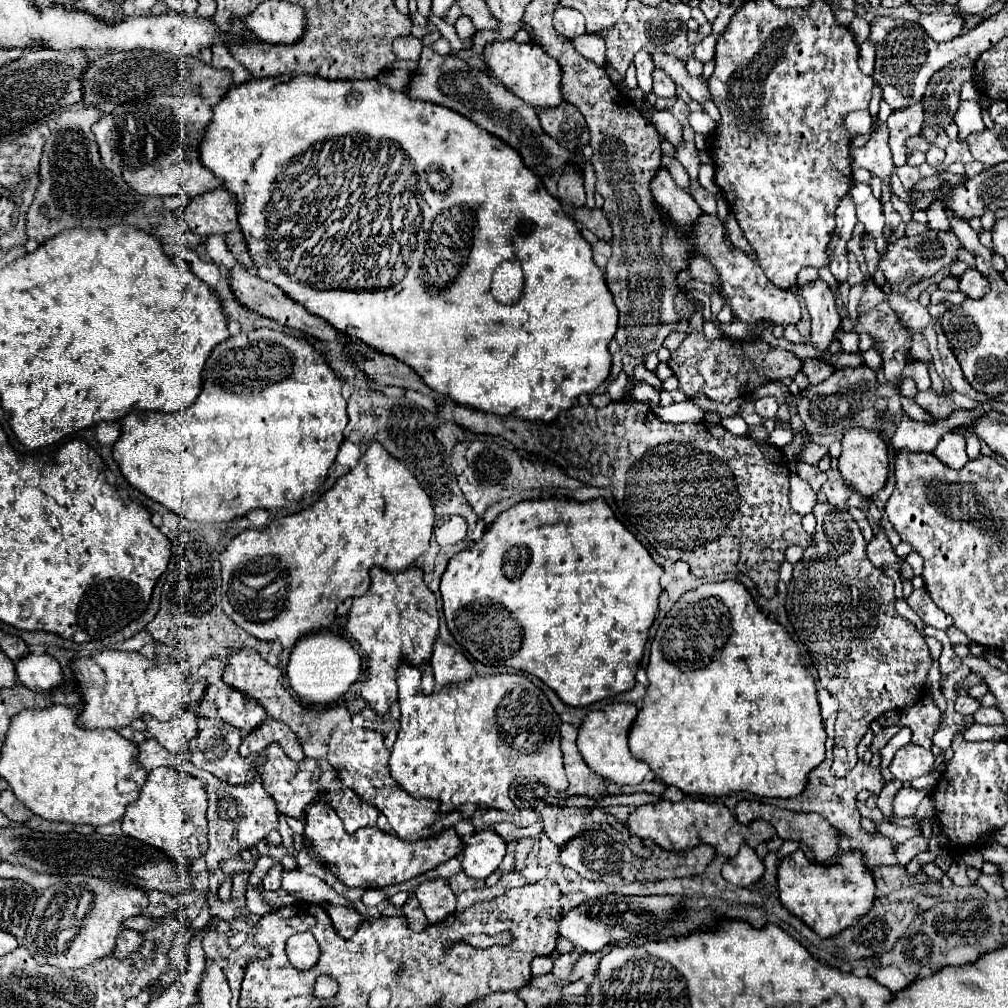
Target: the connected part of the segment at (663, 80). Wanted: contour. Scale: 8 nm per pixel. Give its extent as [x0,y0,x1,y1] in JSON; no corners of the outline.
[653,69,675,97]

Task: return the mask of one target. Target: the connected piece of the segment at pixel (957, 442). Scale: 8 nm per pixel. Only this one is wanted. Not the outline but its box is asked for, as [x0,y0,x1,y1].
[933,433,969,469]

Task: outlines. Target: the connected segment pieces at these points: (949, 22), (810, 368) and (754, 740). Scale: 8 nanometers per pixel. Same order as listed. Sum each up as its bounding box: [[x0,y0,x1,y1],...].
[[919,13,963,41],[803,359,835,385],[629,581,825,797]]

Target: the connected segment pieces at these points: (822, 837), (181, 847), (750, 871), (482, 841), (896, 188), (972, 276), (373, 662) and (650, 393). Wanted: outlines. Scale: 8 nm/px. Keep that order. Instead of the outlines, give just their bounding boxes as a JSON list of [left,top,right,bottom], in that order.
[[771,811,839,863],[123,767,207,869],[721,843,765,887],[463,829,505,879],[891,173,912,206],[959,269,991,299],[345,567,437,715],[629,381,659,409]]

